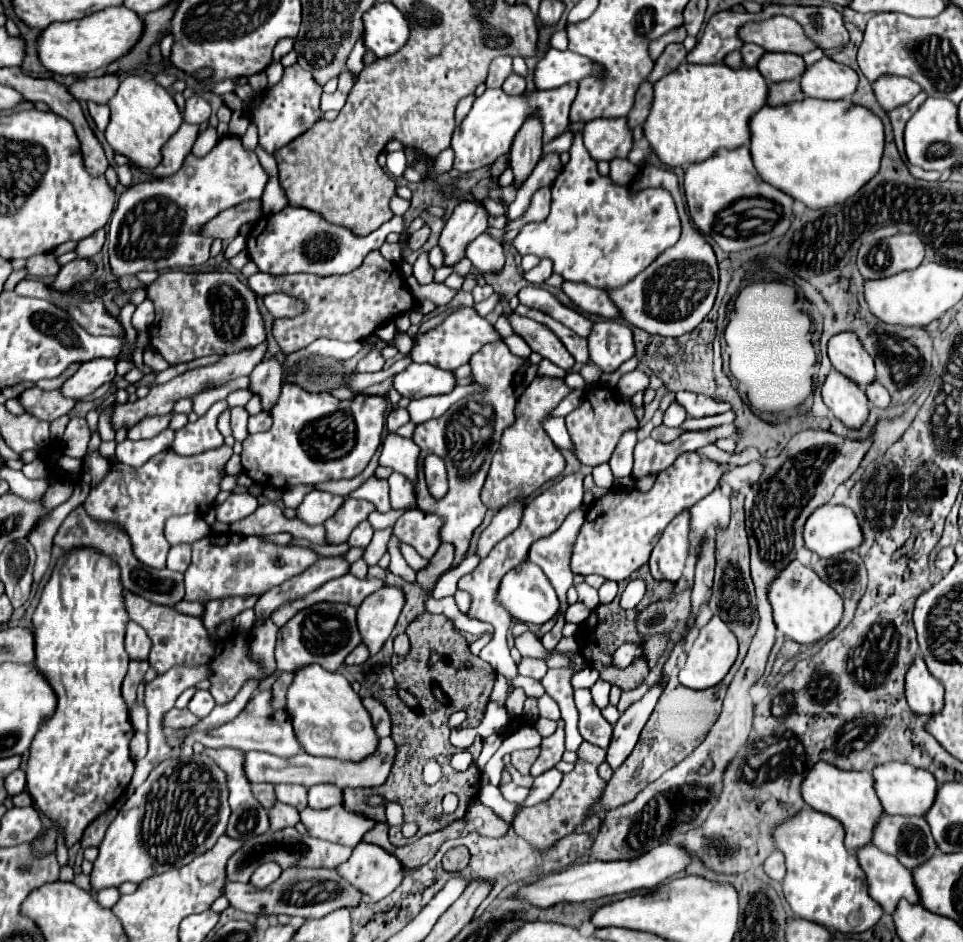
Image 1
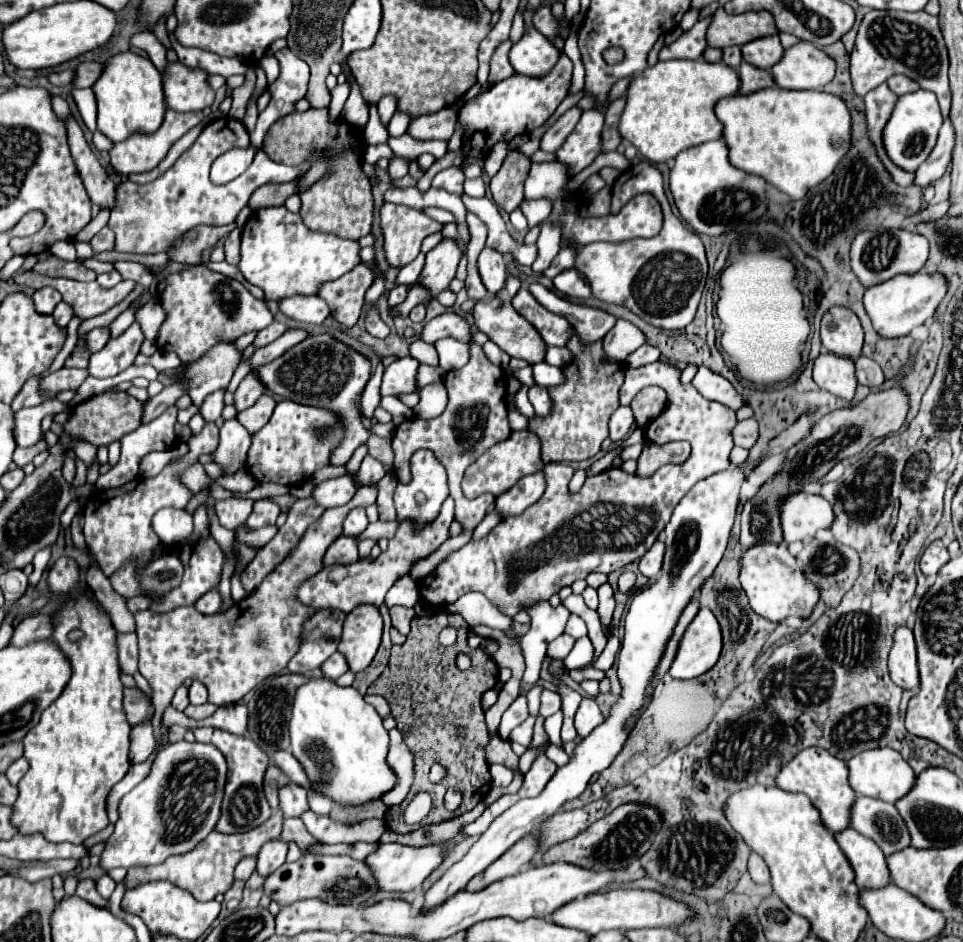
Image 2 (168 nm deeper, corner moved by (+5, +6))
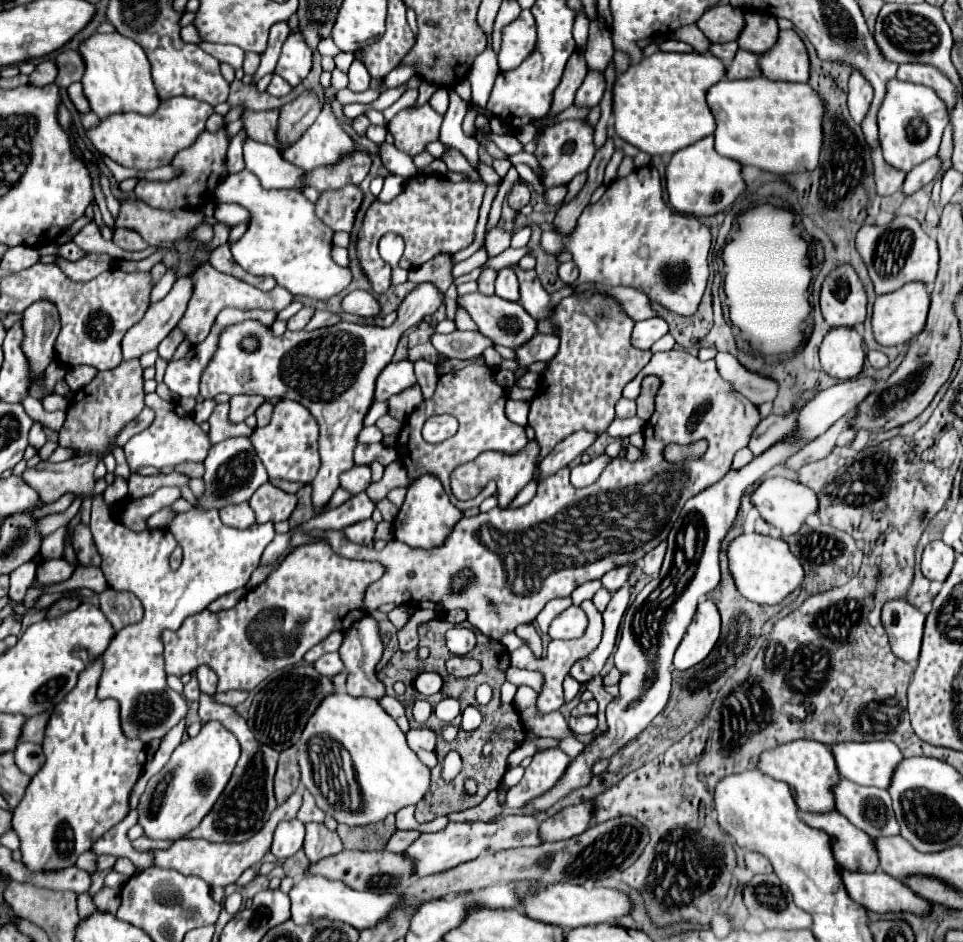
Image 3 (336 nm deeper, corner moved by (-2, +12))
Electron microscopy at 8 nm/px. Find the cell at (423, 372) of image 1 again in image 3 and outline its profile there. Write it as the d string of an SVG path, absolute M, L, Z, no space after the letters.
M400 360L400 362L390 362L378 376L376 380L376 392L374 400L388 400L392 394L398 394L406 388L416 384L416 374L414 374L414 364L410 360Z

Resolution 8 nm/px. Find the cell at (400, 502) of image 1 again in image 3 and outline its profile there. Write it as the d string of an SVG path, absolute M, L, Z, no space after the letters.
M420 476L416 482L408 486L406 500L394 520L394 538L400 542L406 542L412 548L434 548L444 542L450 528L462 518L462 512L450 504L448 494L444 492L444 486L436 476Z

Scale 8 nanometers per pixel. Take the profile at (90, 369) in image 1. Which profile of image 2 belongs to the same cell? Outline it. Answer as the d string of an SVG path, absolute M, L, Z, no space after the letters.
M133 322L121 336L111 338L101 352L93 354L89 362L91 376L111 378L123 372L125 368L129 368L135 362L143 340L145 336L143 336L139 322Z

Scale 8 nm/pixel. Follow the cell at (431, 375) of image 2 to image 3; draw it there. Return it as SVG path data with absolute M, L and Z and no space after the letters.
M414 384L412 388L408 388L408 392L400 392L388 400L388 404L390 404L388 414L392 414L398 420L406 420L410 416L410 412L416 406L420 406L420 402L424 402L422 390L420 390L420 384Z

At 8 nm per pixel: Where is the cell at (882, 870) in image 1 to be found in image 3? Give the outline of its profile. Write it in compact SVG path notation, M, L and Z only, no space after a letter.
M840 812L826 814L802 814L804 822L812 828L820 828L832 836L832 850L840 868L848 872L874 872L878 870L876 844L872 838L850 824Z

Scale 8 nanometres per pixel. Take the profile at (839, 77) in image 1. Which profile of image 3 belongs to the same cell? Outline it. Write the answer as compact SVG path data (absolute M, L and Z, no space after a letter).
M782 30L776 46L760 56L760 70L770 80L808 82L810 58L802 38L794 30Z

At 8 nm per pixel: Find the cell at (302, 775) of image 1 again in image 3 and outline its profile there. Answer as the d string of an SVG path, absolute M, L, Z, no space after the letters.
M428 728L408 730L406 740L408 740L408 746L420 758L420 762L424 762L428 768L436 766L436 732Z

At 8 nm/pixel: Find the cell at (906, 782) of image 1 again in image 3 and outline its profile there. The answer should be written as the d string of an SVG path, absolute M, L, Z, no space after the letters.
M842 742L832 746L840 774L860 786L888 788L892 772L904 758L894 742Z

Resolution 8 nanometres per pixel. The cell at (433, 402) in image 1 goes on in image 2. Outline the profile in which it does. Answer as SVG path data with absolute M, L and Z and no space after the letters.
M385 396L381 398L381 404L379 404L383 410L387 410L393 418L393 424L399 426L401 422L405 422L405 418L411 418L413 416L413 410L407 408L401 400L397 400L395 396Z

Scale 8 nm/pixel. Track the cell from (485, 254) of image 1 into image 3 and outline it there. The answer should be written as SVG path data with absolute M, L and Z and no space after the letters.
M506 266L506 268L498 270L498 276L496 276L496 294L500 298L504 298L504 300L518 302L520 294L518 294L518 278L516 278L514 268Z

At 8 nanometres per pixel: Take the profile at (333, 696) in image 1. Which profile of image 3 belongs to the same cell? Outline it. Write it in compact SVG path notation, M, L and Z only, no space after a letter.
M334 692L326 696L316 708L316 714L308 718L308 724L300 736L298 762L302 772L302 784L312 792L316 804L336 822L348 826L366 826L384 820L388 814L396 814L408 804L418 804L430 786L430 770L408 748L404 732L398 724L380 708L378 700L354 698L346 692Z

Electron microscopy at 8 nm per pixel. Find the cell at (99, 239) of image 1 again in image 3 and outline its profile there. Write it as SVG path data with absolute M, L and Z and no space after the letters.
M114 228L112 232L112 242L116 246L120 246L122 250L128 250L128 252L136 252L136 250L144 250L148 244L140 238L138 232L130 230L130 228Z

